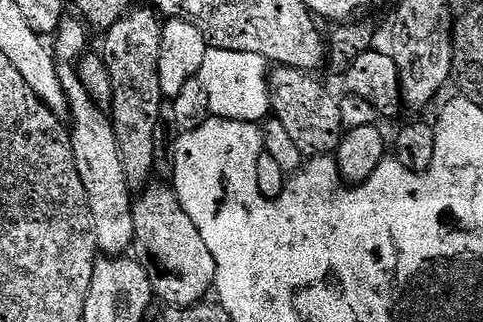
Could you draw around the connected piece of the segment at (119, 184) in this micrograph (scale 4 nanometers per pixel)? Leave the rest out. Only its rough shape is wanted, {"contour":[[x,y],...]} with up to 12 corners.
{"contour":[[83,20],[61,21],[56,70],[74,163],[104,255],[134,239],[134,193],[112,118],[72,66],[90,49]]}

